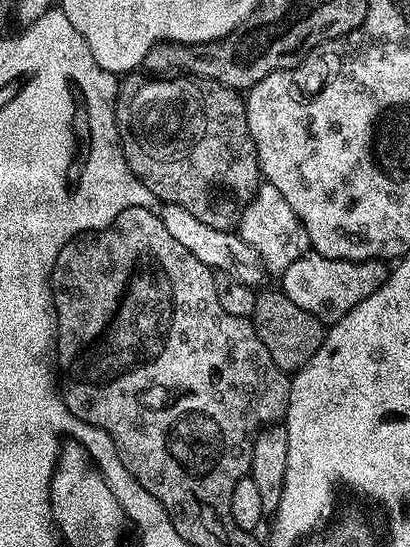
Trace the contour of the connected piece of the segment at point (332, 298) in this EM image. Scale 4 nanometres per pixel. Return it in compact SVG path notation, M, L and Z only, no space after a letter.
M310 250L299 261L287 265L287 269L279 276L280 290L284 291L299 309L307 309L323 325L338 323L345 314L359 301L371 297L383 281L387 281L390 268L382 260L368 259L367 261L347 261L346 259L332 259L323 257L320 253Z

